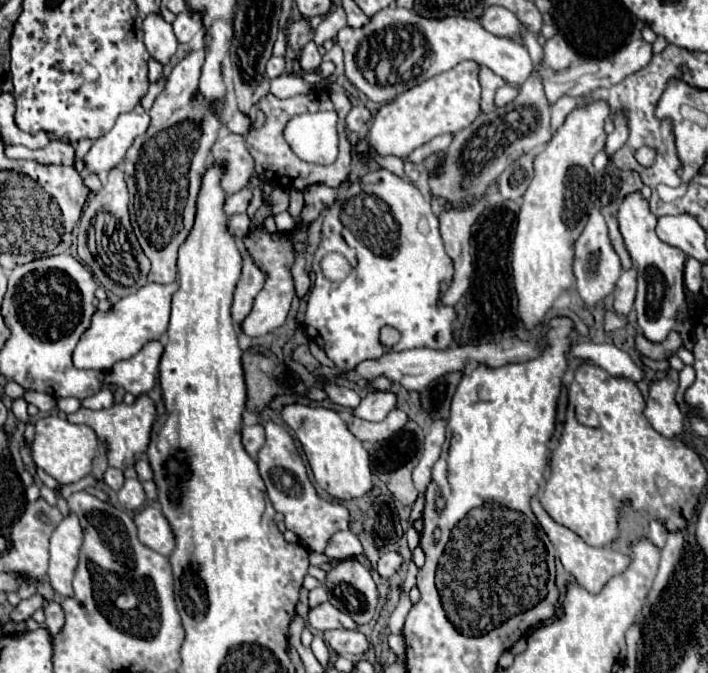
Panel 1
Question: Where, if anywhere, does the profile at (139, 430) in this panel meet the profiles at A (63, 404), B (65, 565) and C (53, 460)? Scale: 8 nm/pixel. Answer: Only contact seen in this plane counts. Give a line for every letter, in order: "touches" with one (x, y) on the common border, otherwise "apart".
A: touches (73, 411)
B: apart
C: touches (85, 424)

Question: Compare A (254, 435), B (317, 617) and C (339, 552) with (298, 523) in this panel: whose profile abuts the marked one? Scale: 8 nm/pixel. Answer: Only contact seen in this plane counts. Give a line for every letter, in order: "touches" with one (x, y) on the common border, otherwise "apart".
A: touches (263, 443)
B: apart
C: touches (332, 535)

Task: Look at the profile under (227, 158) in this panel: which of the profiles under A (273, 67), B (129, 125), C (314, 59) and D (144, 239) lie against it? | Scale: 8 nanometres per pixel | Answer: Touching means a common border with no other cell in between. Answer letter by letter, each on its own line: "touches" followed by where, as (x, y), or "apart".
A: apart
B: apart
C: apart
D: touches (212, 146)

